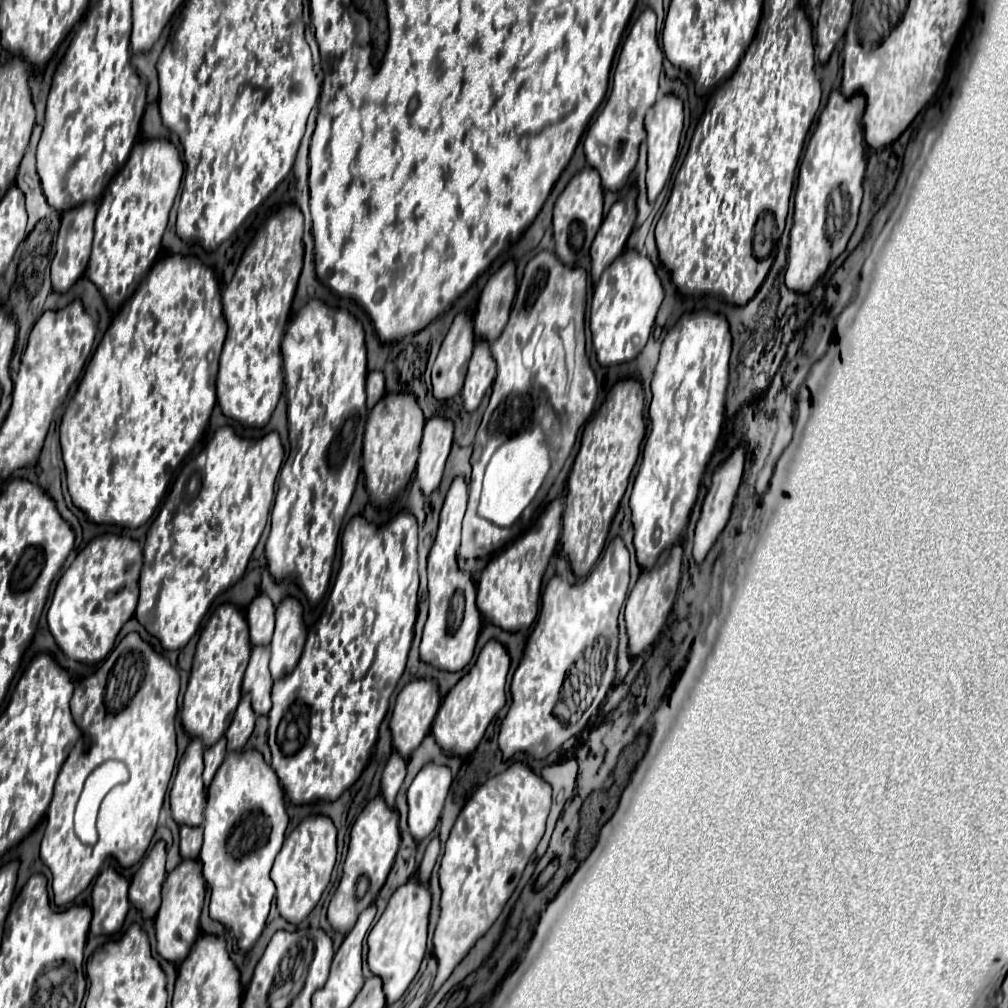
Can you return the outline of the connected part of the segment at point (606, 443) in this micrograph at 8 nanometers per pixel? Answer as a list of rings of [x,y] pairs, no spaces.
[[[622,379],[608,391],[598,413],[586,423],[582,431],[580,451],[574,459],[568,477],[564,531],[562,531],[562,547],[572,563],[572,571],[576,577],[588,575],[598,555],[602,553],[612,517],[626,491],[632,467],[640,453],[640,443],[646,433],[642,413],[644,413],[644,393],[640,381]]]

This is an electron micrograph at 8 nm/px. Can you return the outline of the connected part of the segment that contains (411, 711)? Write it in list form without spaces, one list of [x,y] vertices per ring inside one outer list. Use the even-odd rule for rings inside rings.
[[[412,679],[410,683],[402,687],[402,691],[396,697],[396,705],[394,705],[392,719],[390,719],[392,743],[394,743],[394,749],[402,757],[408,759],[410,753],[420,745],[424,735],[430,731],[430,725],[432,725],[432,719],[438,707],[440,707],[440,691],[438,691],[436,679]]]

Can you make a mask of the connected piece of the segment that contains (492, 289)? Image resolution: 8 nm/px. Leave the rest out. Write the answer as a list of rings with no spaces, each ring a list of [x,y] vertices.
[[[508,259],[482,289],[478,311],[474,317],[476,337],[494,341],[504,325],[508,323],[508,313],[516,295],[516,263]]]

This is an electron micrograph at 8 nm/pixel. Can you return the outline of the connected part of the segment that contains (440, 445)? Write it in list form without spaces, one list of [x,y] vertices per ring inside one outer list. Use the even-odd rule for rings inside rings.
[[[430,417],[424,425],[420,457],[416,465],[416,481],[424,495],[430,495],[442,479],[444,463],[450,453],[454,425],[446,417]]]

